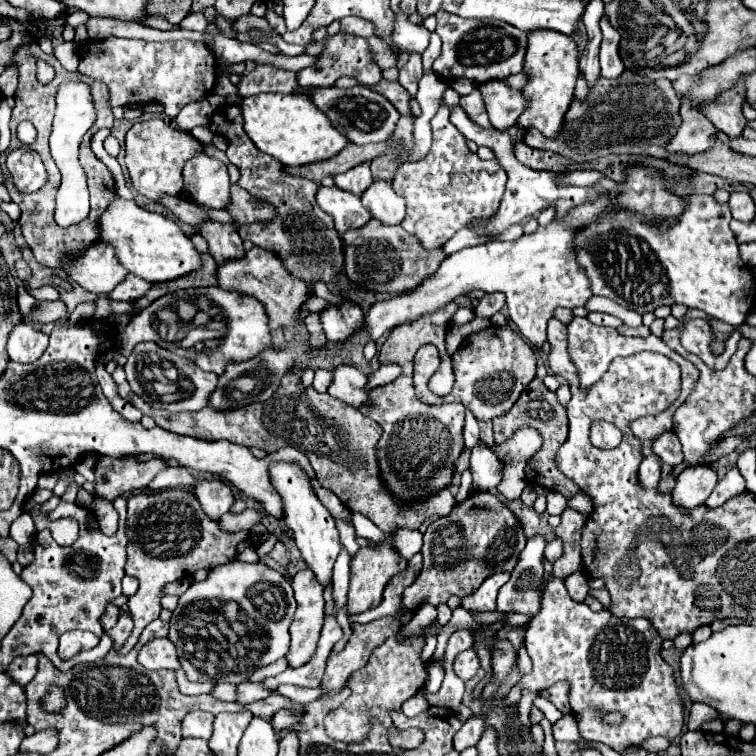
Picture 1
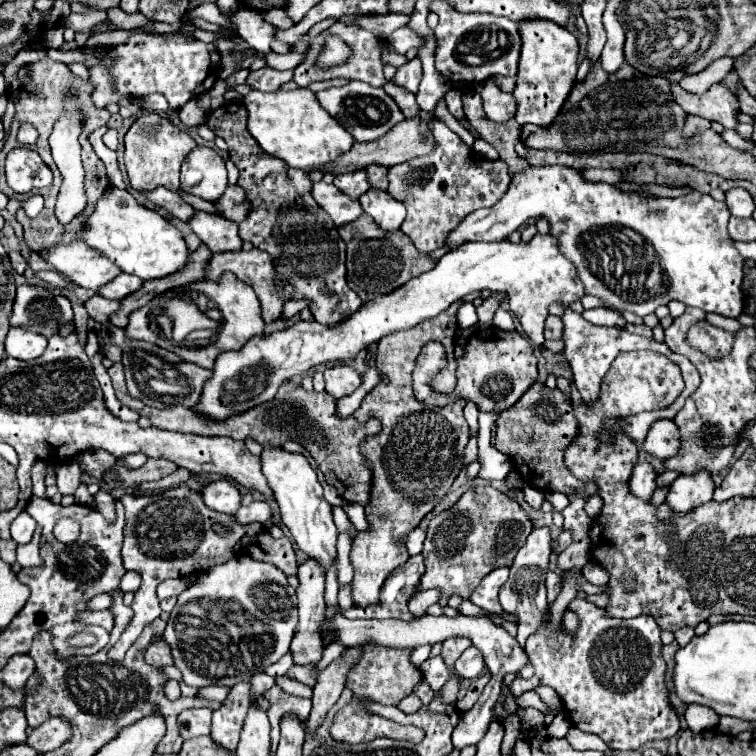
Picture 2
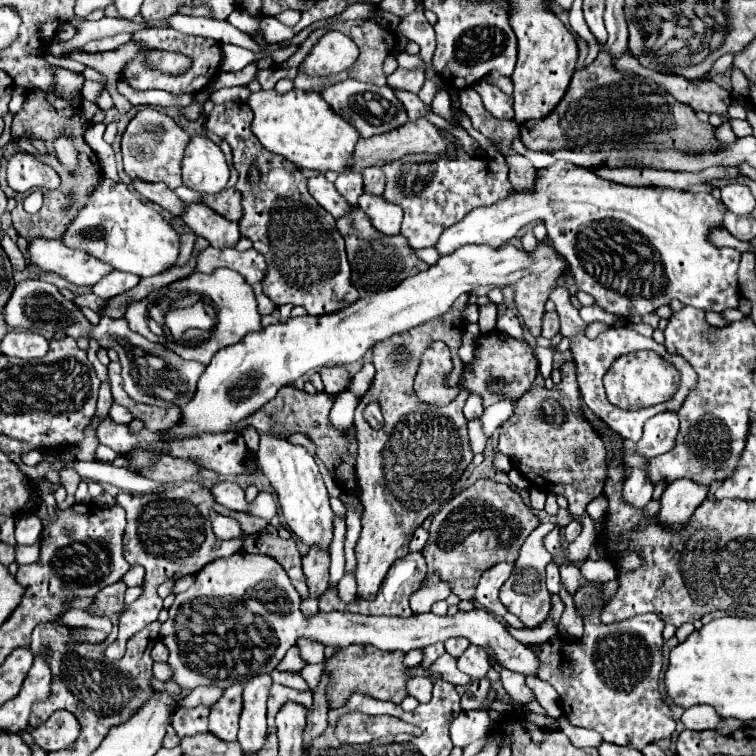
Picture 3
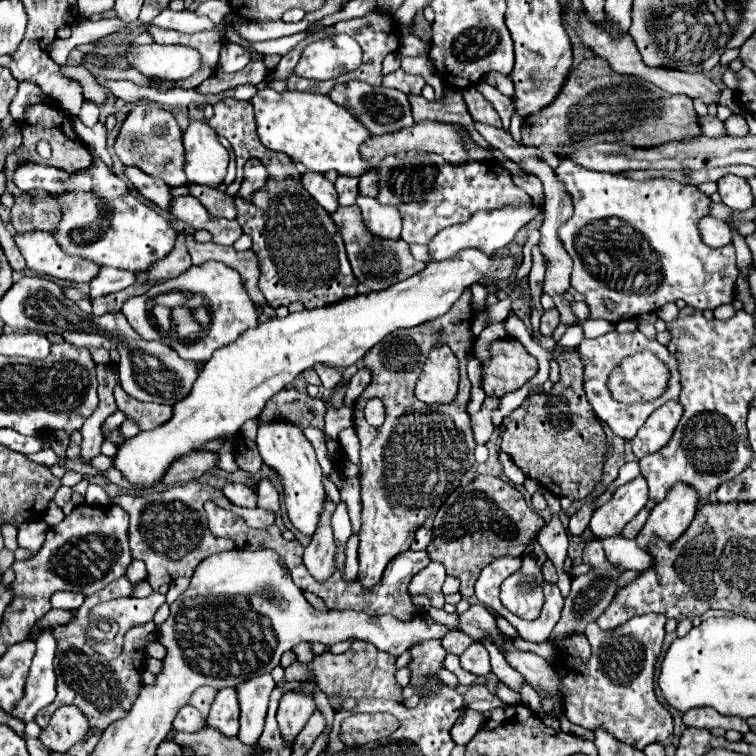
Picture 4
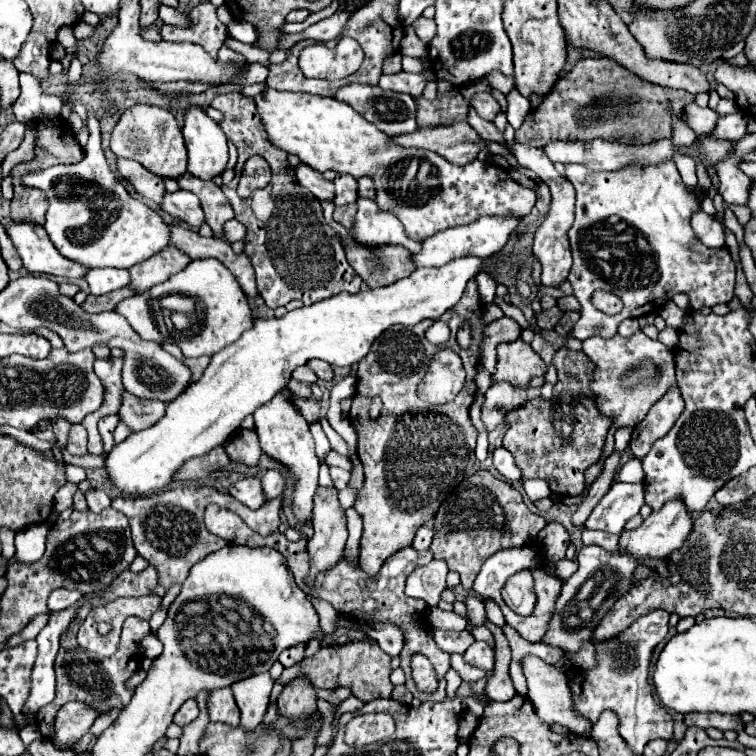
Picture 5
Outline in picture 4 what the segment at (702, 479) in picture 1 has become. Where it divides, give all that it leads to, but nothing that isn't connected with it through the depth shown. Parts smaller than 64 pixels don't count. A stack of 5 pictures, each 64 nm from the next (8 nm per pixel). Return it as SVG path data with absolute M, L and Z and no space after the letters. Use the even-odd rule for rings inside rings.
M678 484L678 488L672 488L672 492L668 492L668 496L654 506L646 526L636 536L638 546L646 548L652 540L658 538L670 544L678 540L690 526L698 502L700 500L696 500L696 492L692 492L688 484Z

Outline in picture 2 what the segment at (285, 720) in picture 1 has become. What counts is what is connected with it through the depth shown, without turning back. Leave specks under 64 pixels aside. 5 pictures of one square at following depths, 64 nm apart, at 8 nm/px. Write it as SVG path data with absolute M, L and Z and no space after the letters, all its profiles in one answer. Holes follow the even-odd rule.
M278 686L270 688L266 692L266 698L270 700L268 718L270 718L270 724L272 724L272 752L276 752L276 744L278 744L278 738L280 738L280 720L286 714L298 714L300 720L304 720L302 714L306 714L306 718L308 718L310 710L312 710L312 700L290 696L290 694L282 692Z

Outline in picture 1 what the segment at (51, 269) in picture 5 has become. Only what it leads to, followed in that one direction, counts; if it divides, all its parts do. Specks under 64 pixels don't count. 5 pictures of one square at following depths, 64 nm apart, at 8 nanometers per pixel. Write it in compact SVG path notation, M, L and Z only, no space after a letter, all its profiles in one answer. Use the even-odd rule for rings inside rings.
M100 242L86 248L84 254L72 260L72 264L68 260L64 266L68 266L64 270L74 282L98 296L108 296L108 292L128 276L120 260L116 260L116 252L112 252L108 244Z

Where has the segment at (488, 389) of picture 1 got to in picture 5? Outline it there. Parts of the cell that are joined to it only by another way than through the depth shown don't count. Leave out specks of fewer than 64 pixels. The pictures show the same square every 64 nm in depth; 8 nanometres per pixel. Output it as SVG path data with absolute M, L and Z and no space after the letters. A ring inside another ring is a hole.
M514 340L506 344L498 344L496 348L496 372L492 374L492 384L510 382L514 386L526 388L534 376L546 374L544 360L532 350L524 340Z

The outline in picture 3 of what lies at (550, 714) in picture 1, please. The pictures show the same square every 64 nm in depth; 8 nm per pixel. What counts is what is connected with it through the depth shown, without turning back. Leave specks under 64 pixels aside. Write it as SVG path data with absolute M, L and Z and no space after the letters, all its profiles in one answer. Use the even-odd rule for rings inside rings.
M494 666L494 670L500 674L502 684L504 684L506 692L510 694L510 698L512 698L514 702L518 702L520 706L526 706L526 704L530 704L530 702L534 700L532 690L524 684L524 674L514 674L514 672L504 670L504 668L500 670L498 666Z

